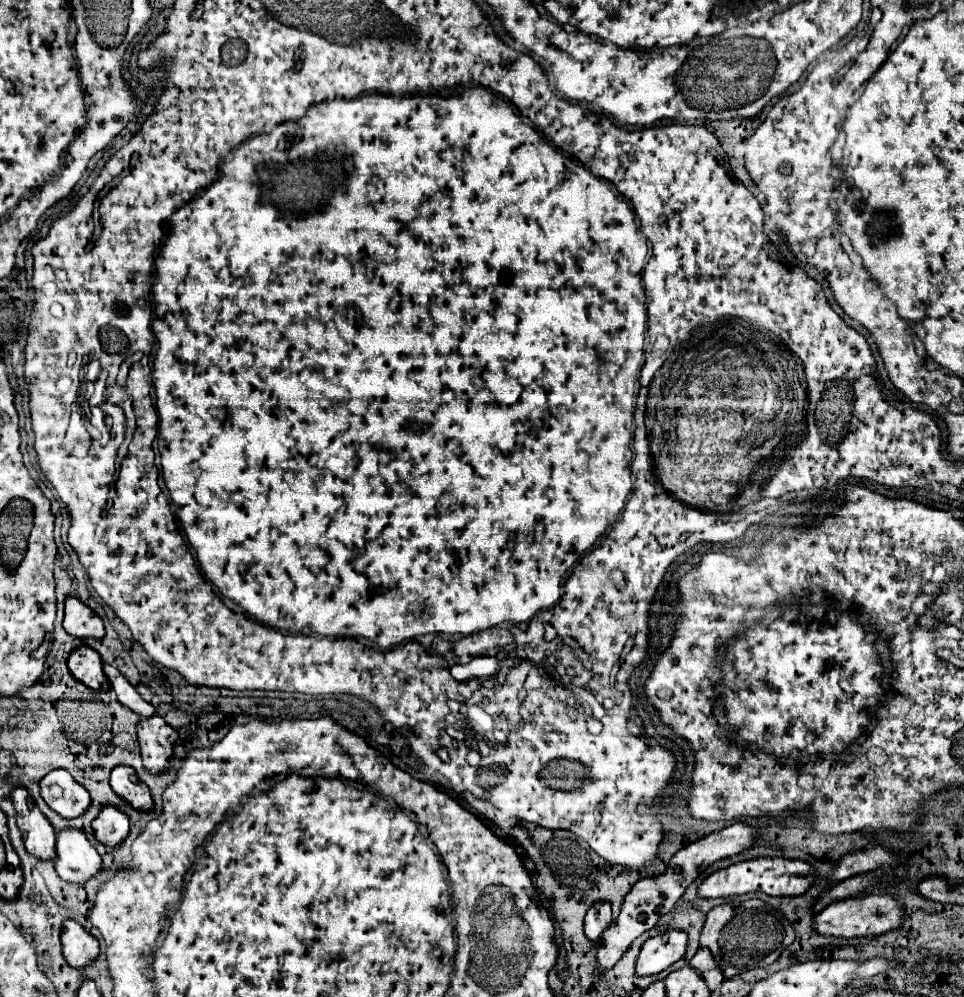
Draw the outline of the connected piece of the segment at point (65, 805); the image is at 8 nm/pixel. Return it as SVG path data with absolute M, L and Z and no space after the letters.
M52 770L40 780L42 798L46 804L64 818L80 816L90 806L90 796L84 786L80 786L70 772Z

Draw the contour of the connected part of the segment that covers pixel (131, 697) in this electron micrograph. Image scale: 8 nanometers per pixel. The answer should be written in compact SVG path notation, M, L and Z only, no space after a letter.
M104 664L104 672L106 672L106 678L110 682L110 688L116 692L116 696L118 696L118 700L122 704L126 704L130 710L138 712L144 718L148 718L148 716L152 716L156 712L156 708L150 702L142 700L142 696L138 696L136 688L114 666Z

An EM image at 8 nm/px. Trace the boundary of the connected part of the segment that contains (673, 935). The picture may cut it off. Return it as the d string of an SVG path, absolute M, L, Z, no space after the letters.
M668 930L654 938L648 938L640 950L636 972L638 976L654 976L680 960L686 952L688 936L680 930Z

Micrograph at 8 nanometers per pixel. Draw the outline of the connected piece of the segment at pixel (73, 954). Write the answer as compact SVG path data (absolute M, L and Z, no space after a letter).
M70 918L62 926L62 948L66 962L74 968L84 968L98 956L98 940Z

